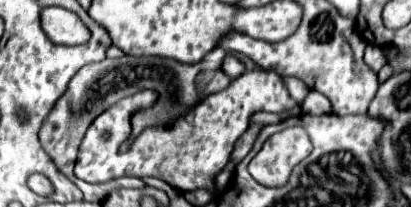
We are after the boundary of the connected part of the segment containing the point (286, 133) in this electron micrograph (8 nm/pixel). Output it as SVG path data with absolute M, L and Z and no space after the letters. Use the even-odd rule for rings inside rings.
M300 126L286 128L272 134L262 150L250 160L250 176L264 186L282 186L290 177L292 168L302 162L312 150L312 142Z

